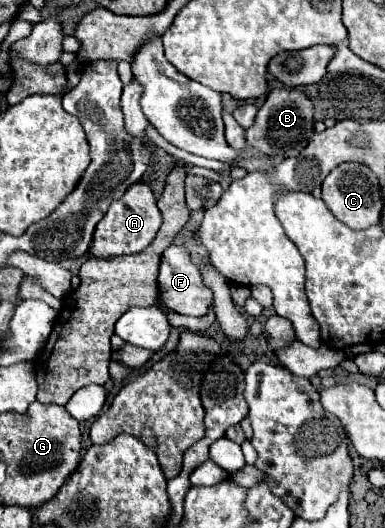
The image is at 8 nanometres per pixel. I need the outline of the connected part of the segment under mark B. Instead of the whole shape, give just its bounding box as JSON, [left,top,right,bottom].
[247,90,315,160]

